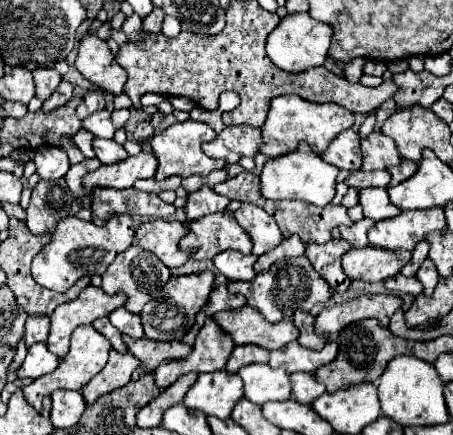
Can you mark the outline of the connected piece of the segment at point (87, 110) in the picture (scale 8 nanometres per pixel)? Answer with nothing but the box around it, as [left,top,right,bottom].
[76,91,106,121]

